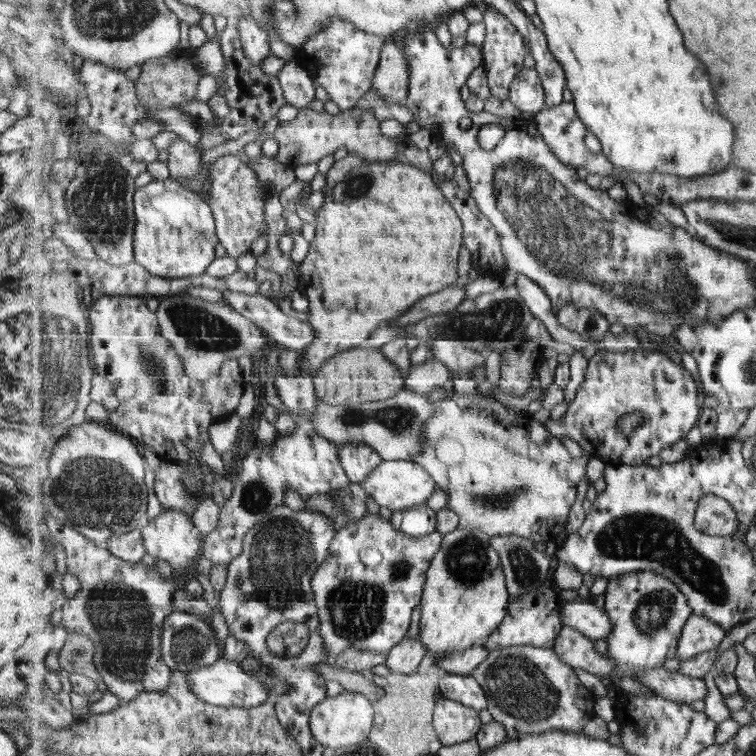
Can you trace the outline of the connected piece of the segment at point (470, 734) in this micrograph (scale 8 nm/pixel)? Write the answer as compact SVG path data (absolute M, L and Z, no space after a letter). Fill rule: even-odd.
M443 696L437 701L434 726L442 746L471 742L483 728L479 711Z

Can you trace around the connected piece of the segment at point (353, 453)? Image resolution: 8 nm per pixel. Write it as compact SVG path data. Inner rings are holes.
M365 443L342 445L339 458L351 482L362 484L384 460L383 457Z

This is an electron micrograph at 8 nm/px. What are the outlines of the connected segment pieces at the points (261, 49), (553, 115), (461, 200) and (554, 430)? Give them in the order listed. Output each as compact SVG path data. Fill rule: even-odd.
M244 16L235 22L239 28L246 57L255 66L261 66L261 62L269 60L272 54L269 36L265 34L265 30L252 16Z
M572 101L562 102L559 106L545 107L541 112L536 114L535 122L540 135L545 139L545 142L551 147L551 150L565 164L570 164L575 168L584 168L589 173L614 175L616 172L615 165L611 162L603 152L592 153L585 146L585 136L587 136L587 125L578 115L578 110Z
M432 170L431 173L433 178L439 182L439 186L442 187L442 191L446 195L447 200L451 203L451 206L455 207L457 214L462 218L464 225L464 245L467 246L469 252L471 252L473 268L475 268L475 270L482 270L486 277L493 278L493 280L503 280L503 276L510 270L503 253L503 244L499 231L493 227L493 223L487 218L487 215L483 214L478 202L472 197L470 192L465 190L465 188L461 188L461 186L452 179L443 181L439 178L437 172Z
M598 349L595 354L590 358L589 368L587 368L587 374L585 381L579 388L578 395L574 398L572 404L567 406L567 413L561 422L553 421L551 419L547 419L546 424L543 426L547 427L549 432L553 434L555 437L561 438L561 436L567 436L572 440L576 441L583 450L587 453L591 453L592 457L600 459L606 466L617 466L617 465L645 465L645 460L647 458L651 458L651 456L658 456L659 452L663 450L663 448L667 448L667 446L671 446L671 444L675 444L675 442L679 442L681 438L685 438L693 428L698 426L698 422L700 420L700 416L702 414L703 409L702 406L699 406L699 390L697 390L697 384L695 384L695 378L693 378L693 374L689 372L689 370L685 370L683 368L683 364L677 364L677 362L673 362L667 354L661 355L661 353L657 350L647 350L638 349L631 351L626 350L624 352L606 350L606 349ZM632 412L642 412L644 421L640 427L637 427L630 435L623 434L623 432L619 431L619 420L621 418L625 418L628 414Z

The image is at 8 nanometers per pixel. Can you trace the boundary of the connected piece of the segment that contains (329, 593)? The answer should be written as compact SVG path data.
M378 515L356 518L338 531L330 546L330 557L312 578L328 664L333 665L335 658L347 648L389 653L405 638L411 626L413 608L422 604L427 571L443 541L442 532L436 530L429 536L413 537L397 530L391 520L383 520Z

